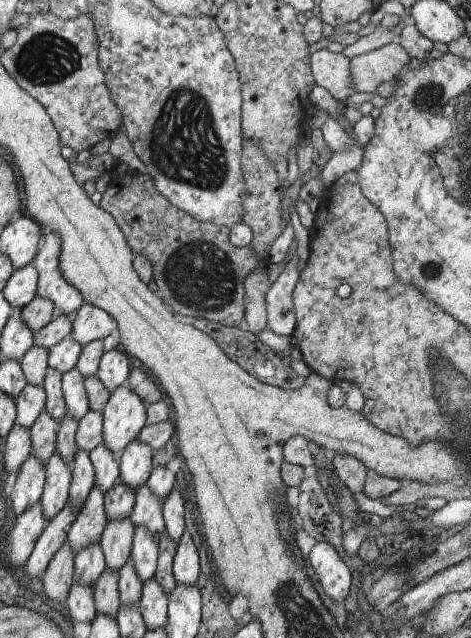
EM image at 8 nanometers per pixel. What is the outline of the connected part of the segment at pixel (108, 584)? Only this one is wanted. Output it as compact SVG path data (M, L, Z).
M106 568L93 588L96 613L116 619L121 608L118 592L118 572L112 572Z

